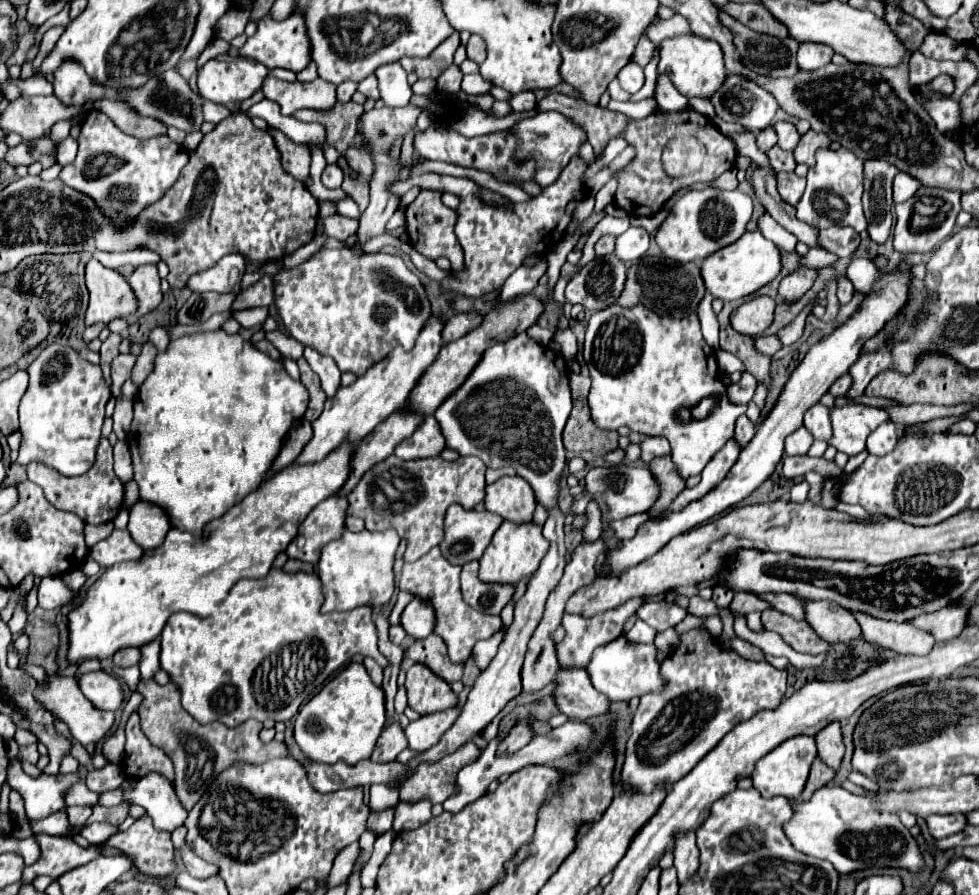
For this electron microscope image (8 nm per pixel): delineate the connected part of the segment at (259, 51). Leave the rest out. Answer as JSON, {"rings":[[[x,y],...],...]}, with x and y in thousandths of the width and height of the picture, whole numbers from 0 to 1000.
{"rings":[[[296,16],[288,25],[278,25],[276,20],[270,18],[268,22],[264,22],[264,36],[251,45],[249,54],[245,54],[243,60],[257,65],[261,69],[268,69],[274,76],[284,74],[284,76],[294,76],[298,80],[313,76],[317,69],[317,47],[313,40],[311,20],[306,16]]]}

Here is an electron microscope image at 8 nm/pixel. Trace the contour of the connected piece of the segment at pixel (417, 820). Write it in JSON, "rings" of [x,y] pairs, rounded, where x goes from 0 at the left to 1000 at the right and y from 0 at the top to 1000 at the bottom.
{"rings":[[[409,896],[402,909],[402,927],[423,927],[441,914],[439,896]]]}

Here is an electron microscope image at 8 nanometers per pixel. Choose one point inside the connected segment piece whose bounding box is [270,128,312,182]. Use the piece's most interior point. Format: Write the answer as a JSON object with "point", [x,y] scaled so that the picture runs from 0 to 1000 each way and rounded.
{"point":[302,178]}

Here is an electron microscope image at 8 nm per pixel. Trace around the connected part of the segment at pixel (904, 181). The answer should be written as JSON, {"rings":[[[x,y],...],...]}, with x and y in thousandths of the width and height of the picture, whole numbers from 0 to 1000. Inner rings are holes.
{"rings":[[[917,192],[913,199],[913,226],[925,226],[927,221],[932,221],[932,217],[936,217],[936,212],[940,210],[940,203],[936,203],[936,199],[932,199],[930,194]]]}

